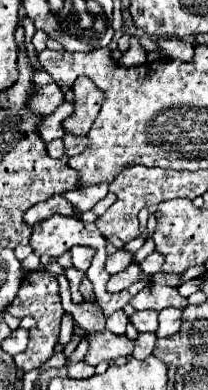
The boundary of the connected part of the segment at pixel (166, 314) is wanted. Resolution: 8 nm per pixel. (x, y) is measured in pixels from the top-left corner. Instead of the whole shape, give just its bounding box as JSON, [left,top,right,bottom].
[155,308,181,338]

